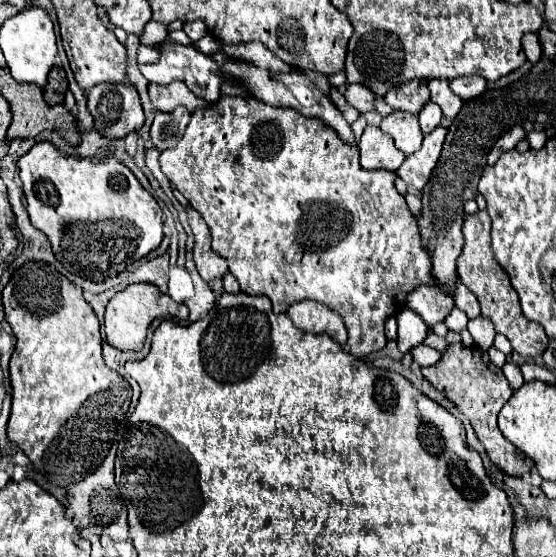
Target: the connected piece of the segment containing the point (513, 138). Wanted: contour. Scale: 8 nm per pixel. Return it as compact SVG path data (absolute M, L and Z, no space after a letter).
M514 127L514 129L510 129L506 135L502 135L502 137L498 139L498 143L494 145L494 149L488 153L488 165L494 165L502 153L512 151L512 149L518 145L518 141L522 141L524 137L526 137L524 127Z

